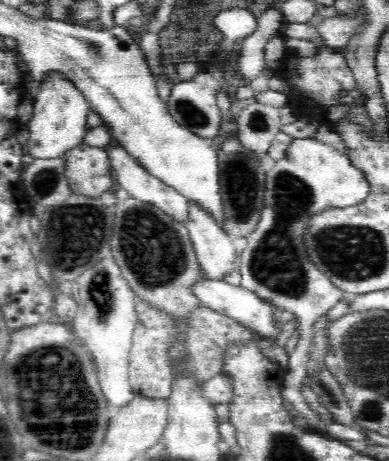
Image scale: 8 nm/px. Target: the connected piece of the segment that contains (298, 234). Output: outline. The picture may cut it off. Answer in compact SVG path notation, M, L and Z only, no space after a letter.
M295 138L284 158L279 159L273 170L265 174L261 220L258 220L255 230L245 236L246 246L238 254L241 287L300 320L300 338L294 351L288 354L287 367L290 369L283 379L282 397L292 404L293 410L306 416L306 426L322 434L327 432L329 419L310 410L301 388L307 376L305 368L315 336L313 324L321 314L326 314L348 295L334 286L329 277L308 258L304 242L306 222L322 210L358 205L370 192L366 175L353 165L347 154L341 154L333 146L313 138Z

